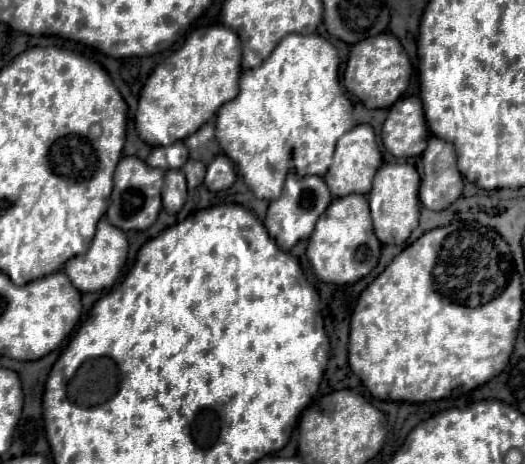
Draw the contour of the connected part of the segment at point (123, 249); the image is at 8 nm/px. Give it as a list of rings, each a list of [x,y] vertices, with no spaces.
[[[101,219],[97,223],[97,233],[91,241],[91,247],[87,253],[71,259],[67,265],[65,265],[65,273],[67,277],[73,281],[73,285],[81,291],[81,293],[87,293],[87,291],[101,291],[101,289],[107,289],[115,283],[115,279],[119,277],[121,273],[121,267],[125,265],[127,261],[127,237],[121,229],[109,225],[105,219]]]

